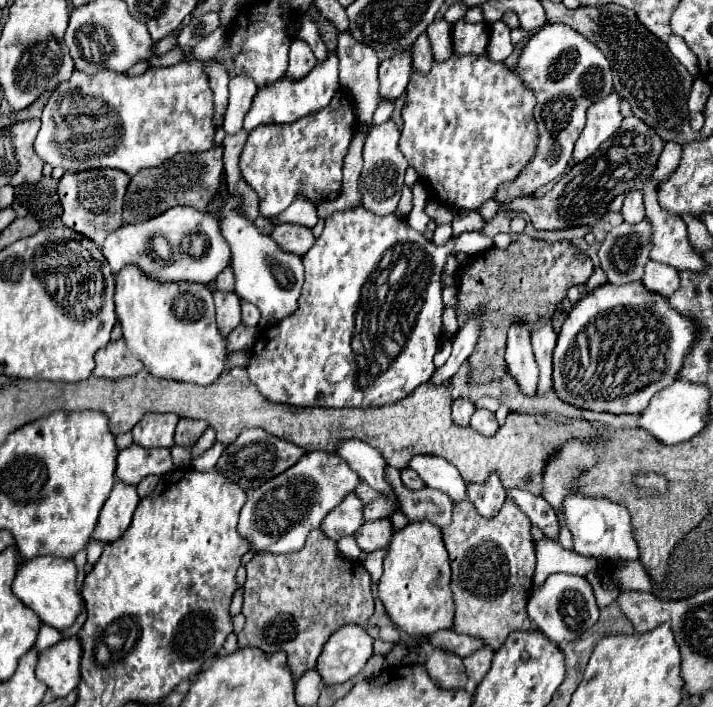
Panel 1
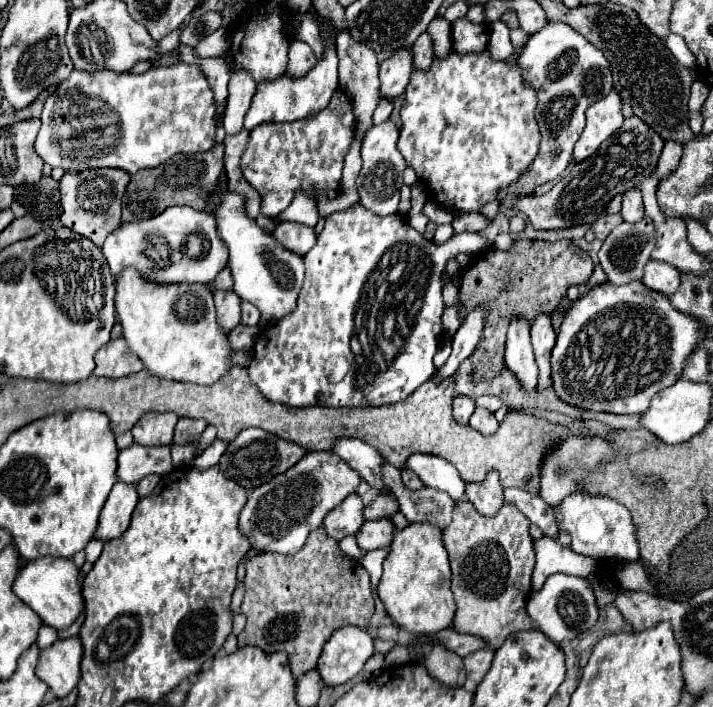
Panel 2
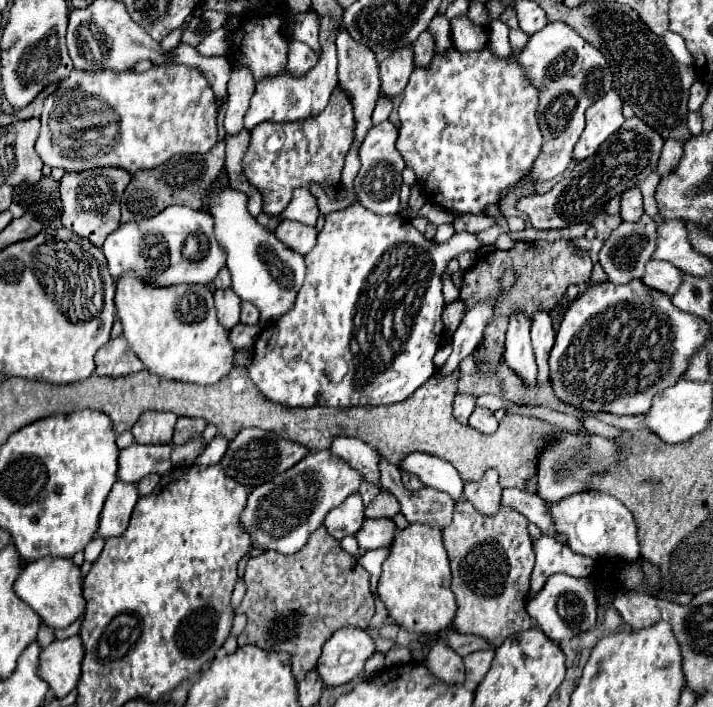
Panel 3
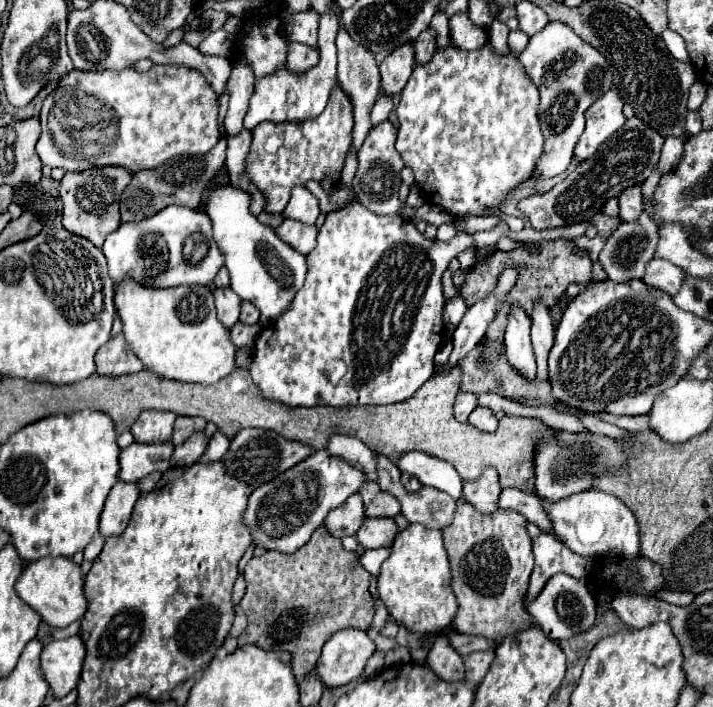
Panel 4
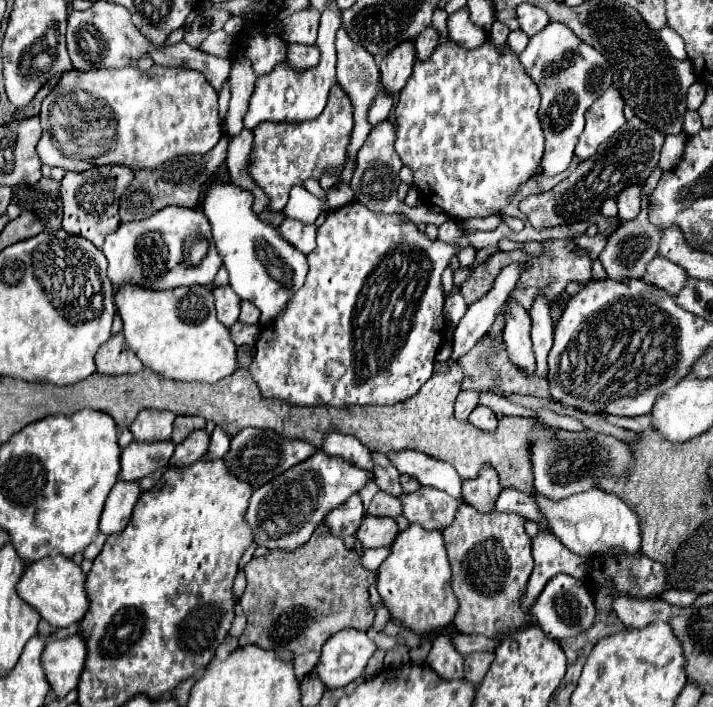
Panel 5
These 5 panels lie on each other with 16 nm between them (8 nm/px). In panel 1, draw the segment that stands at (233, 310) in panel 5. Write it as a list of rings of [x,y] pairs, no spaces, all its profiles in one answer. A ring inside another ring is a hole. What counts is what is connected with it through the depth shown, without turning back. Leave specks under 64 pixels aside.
[[[214,292],[216,322],[224,336],[228,336],[240,324],[240,298],[234,292]]]

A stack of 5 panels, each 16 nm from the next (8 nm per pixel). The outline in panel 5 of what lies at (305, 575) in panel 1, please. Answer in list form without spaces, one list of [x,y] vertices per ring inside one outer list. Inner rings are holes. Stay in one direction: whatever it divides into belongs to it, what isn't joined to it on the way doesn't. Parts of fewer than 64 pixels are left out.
[[[322,522],[308,542],[302,544],[302,548],[296,548],[292,552],[288,550],[272,550],[264,558],[252,558],[246,566],[246,590],[240,598],[240,608],[248,618],[246,630],[240,636],[240,646],[246,644],[258,644],[266,650],[278,650],[288,648],[294,654],[294,672],[298,680],[302,680],[306,674],[310,674],[318,660],[322,644],[336,632],[344,628],[354,628],[366,632],[374,622],[374,610],[370,610],[370,596],[368,590],[376,582],[376,574],[364,568],[362,564],[362,552],[350,550],[344,546],[342,536],[332,536],[330,528]]]

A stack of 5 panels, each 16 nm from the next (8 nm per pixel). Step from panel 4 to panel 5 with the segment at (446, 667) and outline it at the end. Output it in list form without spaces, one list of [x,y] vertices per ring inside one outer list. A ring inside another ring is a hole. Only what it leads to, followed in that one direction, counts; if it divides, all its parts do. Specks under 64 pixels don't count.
[[[438,634],[434,638],[432,650],[428,654],[428,664],[438,672],[438,676],[446,680],[464,678],[464,656],[460,656],[460,652],[452,648],[452,638],[446,634]]]

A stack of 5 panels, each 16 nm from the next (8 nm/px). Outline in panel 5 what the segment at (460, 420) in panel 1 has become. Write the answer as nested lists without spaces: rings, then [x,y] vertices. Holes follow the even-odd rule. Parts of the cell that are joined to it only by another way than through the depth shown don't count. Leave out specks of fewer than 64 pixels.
[[[464,390],[458,394],[456,398],[456,406],[454,406],[454,414],[460,420],[466,420],[470,416],[470,412],[478,406],[480,400],[480,392],[478,390]]]

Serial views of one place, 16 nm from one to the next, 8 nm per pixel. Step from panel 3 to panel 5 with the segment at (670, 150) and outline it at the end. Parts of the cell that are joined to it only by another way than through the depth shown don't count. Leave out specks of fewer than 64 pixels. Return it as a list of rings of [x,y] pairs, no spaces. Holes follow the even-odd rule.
[[[680,134],[680,136],[666,136],[664,140],[664,146],[662,146],[662,154],[660,154],[660,170],[668,170],[668,168],[674,168],[682,154],[684,154],[684,144],[688,140],[688,134]]]

